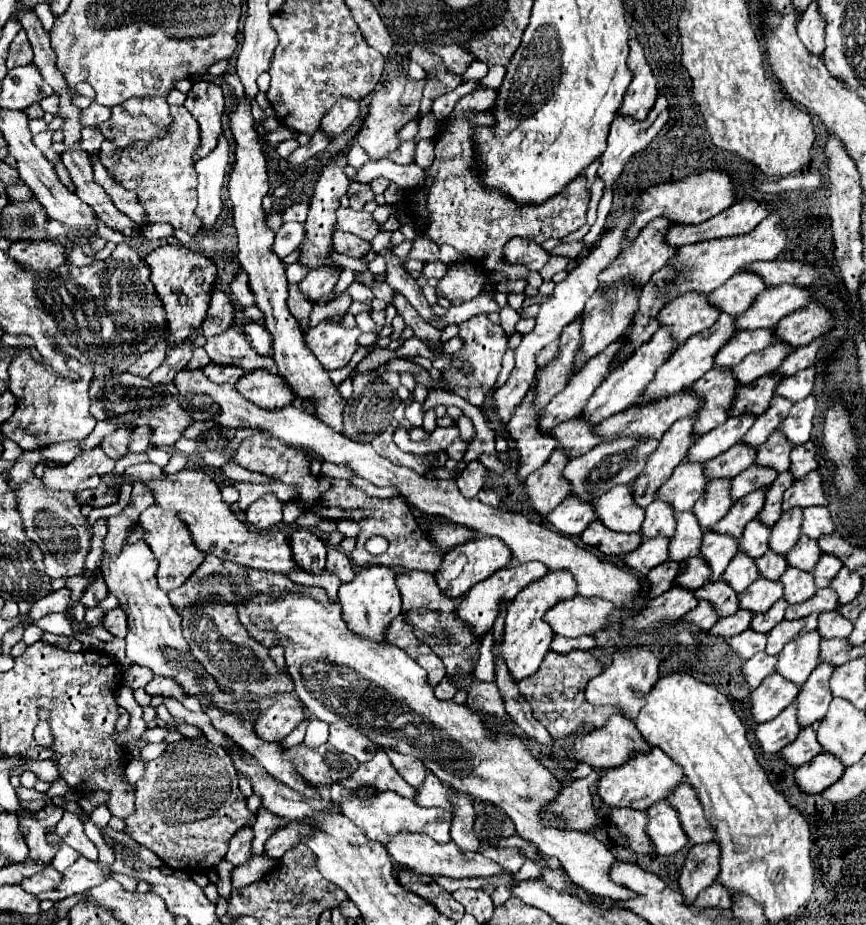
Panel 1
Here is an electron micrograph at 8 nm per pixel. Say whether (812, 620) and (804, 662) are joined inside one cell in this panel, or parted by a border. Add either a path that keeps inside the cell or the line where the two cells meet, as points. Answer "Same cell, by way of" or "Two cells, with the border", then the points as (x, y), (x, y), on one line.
Two cells, with the border (777, 656), (786, 646), (786, 643), (789, 643), (792, 639), (817, 630)

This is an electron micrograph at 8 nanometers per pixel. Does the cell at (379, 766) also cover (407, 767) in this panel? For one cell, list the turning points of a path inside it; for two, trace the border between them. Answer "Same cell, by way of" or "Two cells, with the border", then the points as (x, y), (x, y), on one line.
Two cells, with the border (377, 750), (384, 751), (392, 767), (398, 772), (398, 775), (406, 783), (416, 788)

